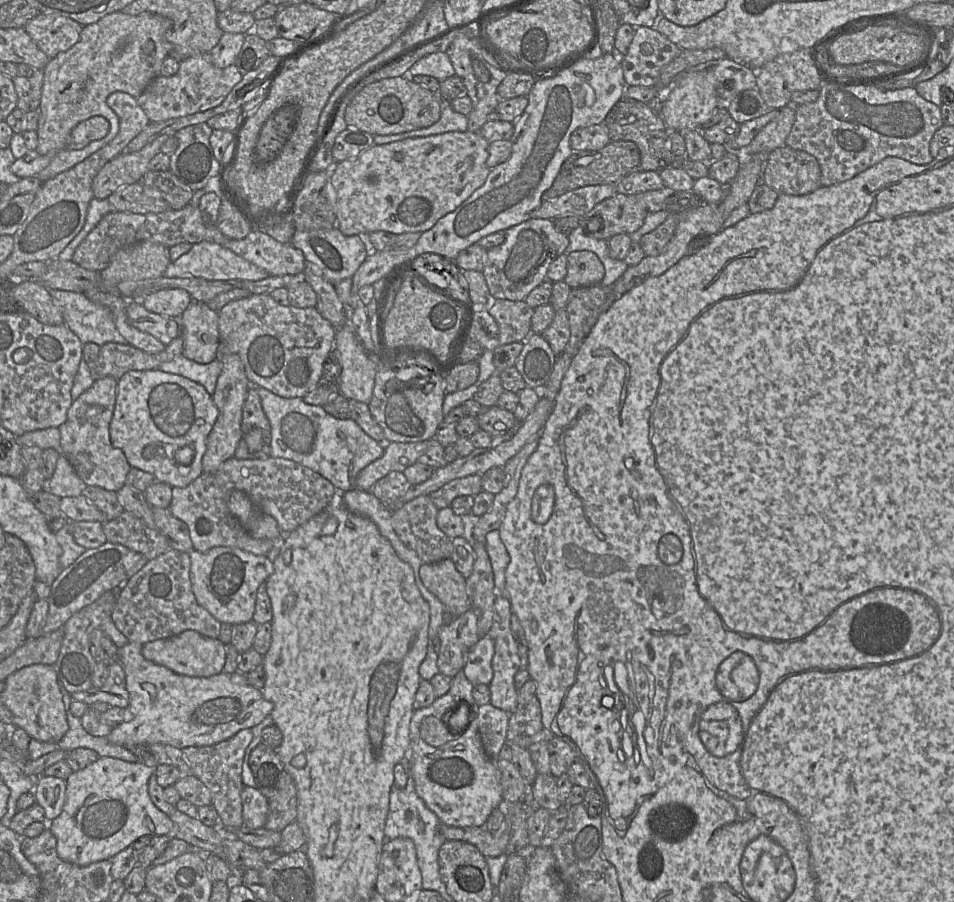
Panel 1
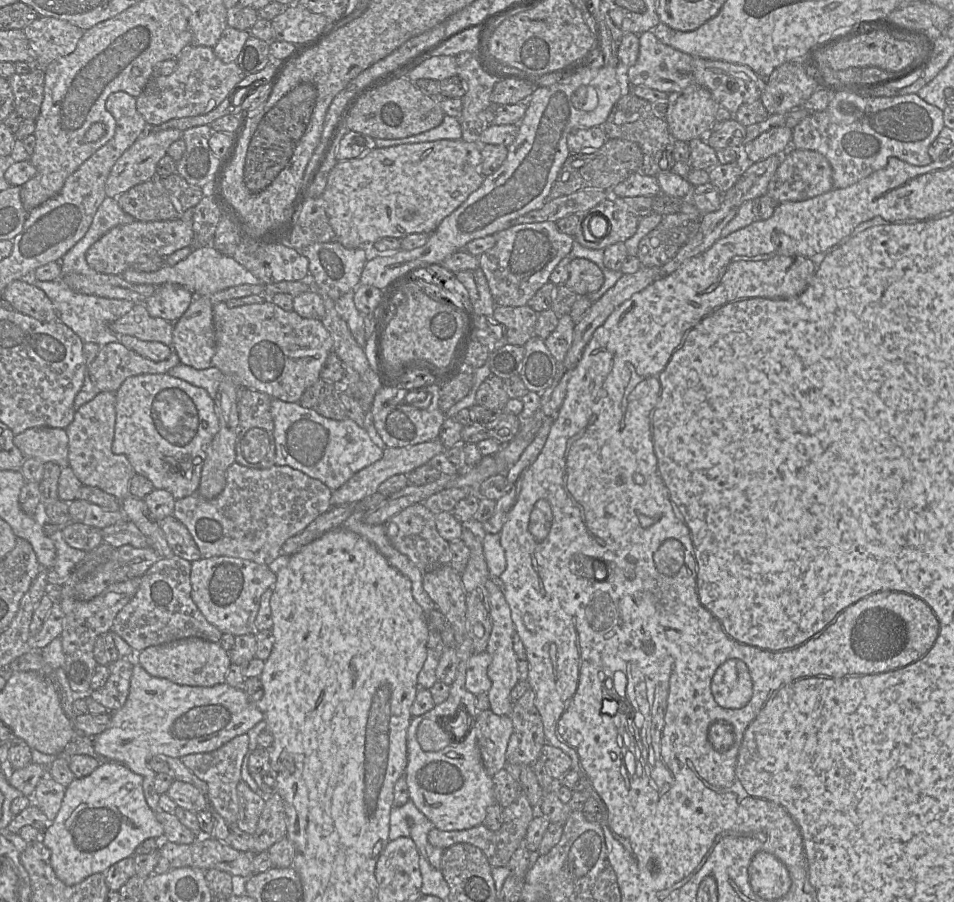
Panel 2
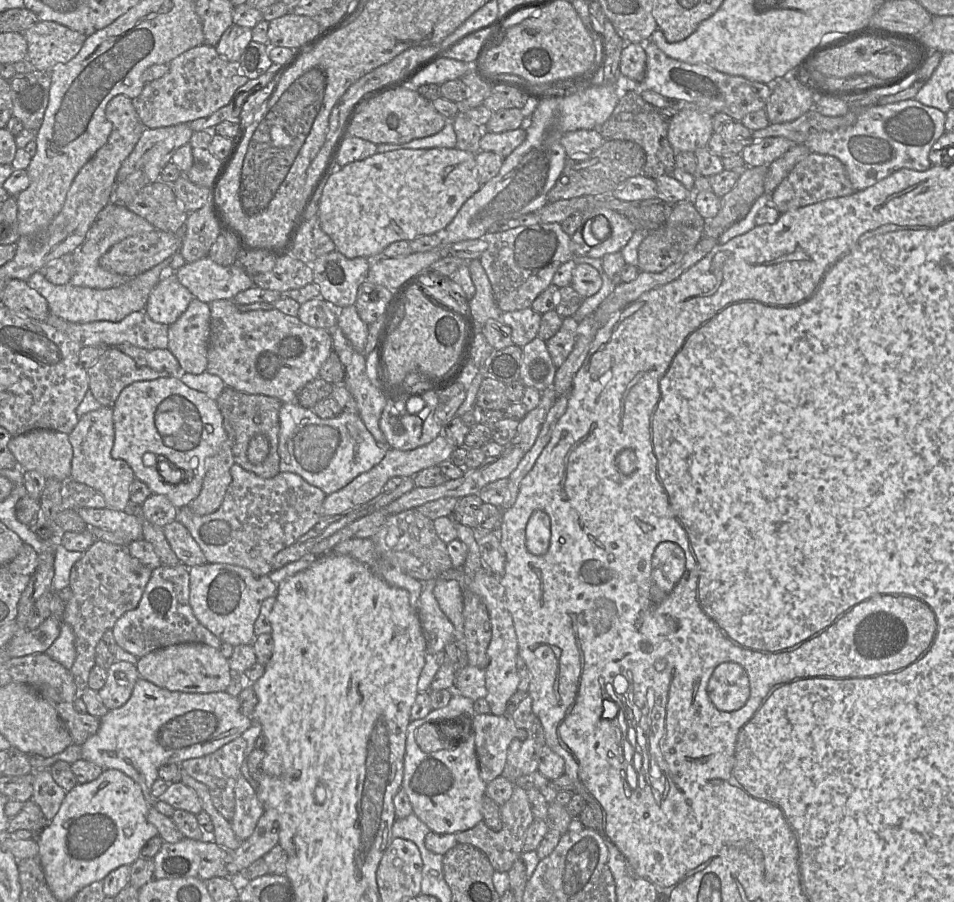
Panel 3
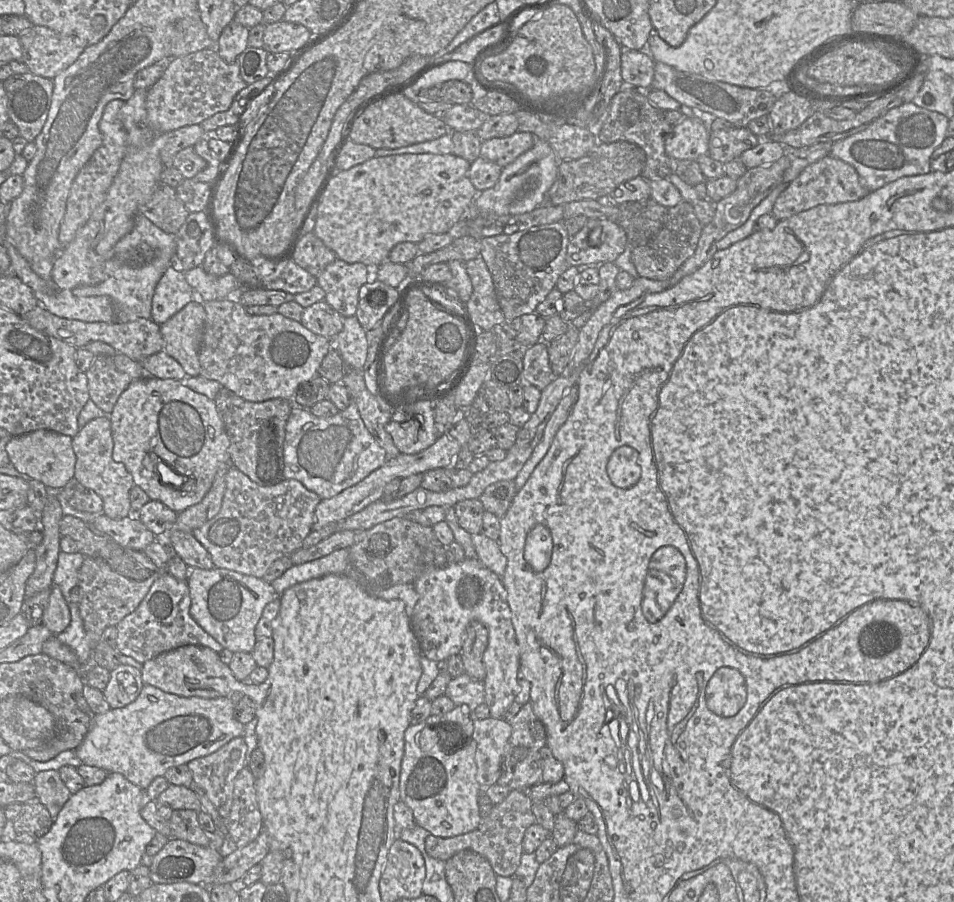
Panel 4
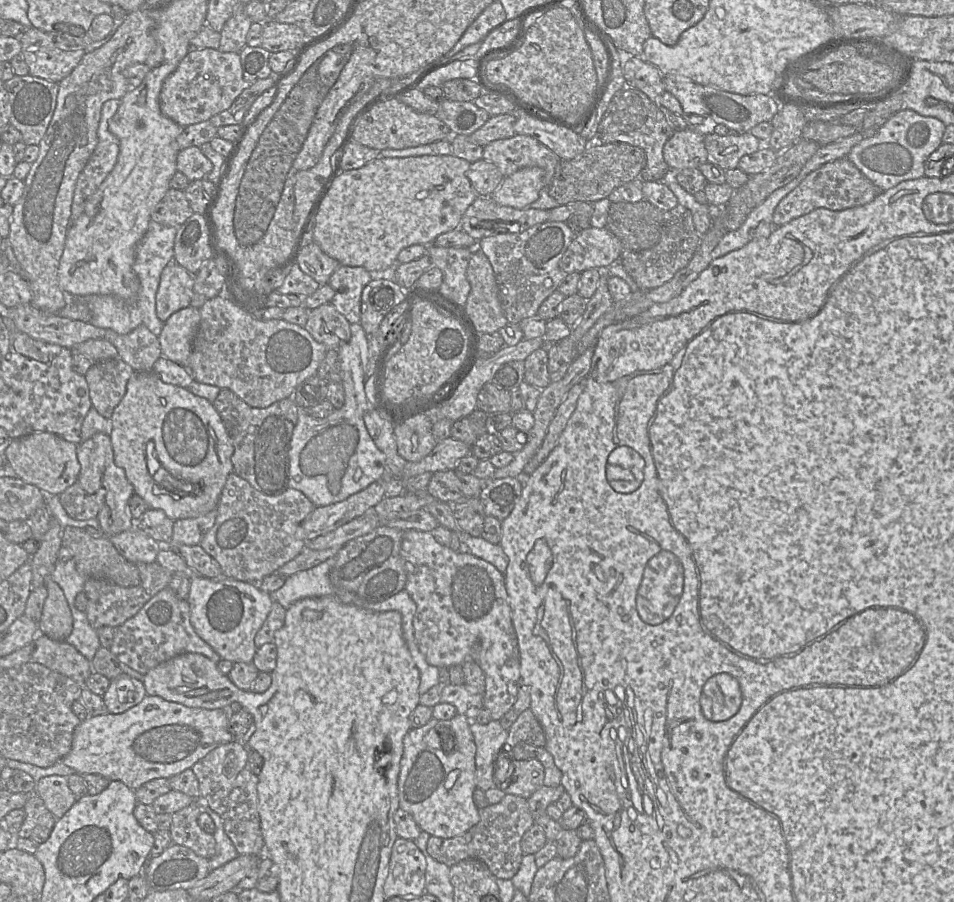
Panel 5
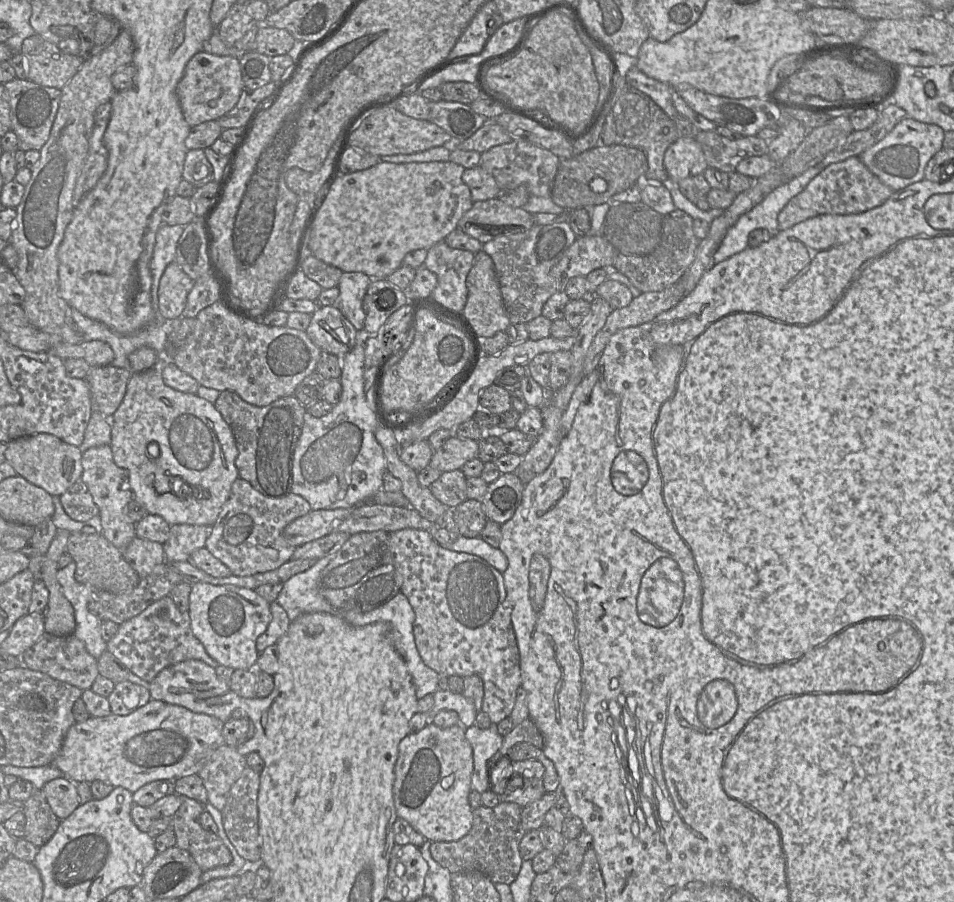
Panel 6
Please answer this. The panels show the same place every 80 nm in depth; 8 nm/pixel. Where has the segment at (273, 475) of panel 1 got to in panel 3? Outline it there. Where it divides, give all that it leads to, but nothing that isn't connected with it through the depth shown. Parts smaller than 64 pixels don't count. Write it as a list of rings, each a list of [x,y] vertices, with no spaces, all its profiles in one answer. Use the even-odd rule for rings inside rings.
[[[234,463],[230,474],[231,483],[215,512],[199,516],[183,506],[177,509],[176,520],[187,528],[208,563],[234,565],[255,575],[269,575],[274,556],[322,518],[322,504],[327,495],[292,472],[261,478]]]

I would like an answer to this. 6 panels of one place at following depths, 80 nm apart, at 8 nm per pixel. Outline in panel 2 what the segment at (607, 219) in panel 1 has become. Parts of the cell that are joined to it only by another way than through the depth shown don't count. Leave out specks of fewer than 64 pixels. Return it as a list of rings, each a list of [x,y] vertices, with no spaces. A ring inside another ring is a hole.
[[[612,196],[589,210],[588,215],[595,214],[602,214],[608,219],[610,223],[610,231],[608,234],[596,242],[586,241],[583,236],[582,228],[578,228],[574,235],[575,241],[591,249],[605,250],[612,244],[625,242],[635,234],[640,219],[628,211],[623,198]]]

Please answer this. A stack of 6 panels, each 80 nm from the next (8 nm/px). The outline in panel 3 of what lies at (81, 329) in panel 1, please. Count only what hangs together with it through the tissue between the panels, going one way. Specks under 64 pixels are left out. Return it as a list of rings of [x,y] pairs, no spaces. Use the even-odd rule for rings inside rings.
[[[173,256],[168,257],[151,269],[132,277],[123,285],[115,288],[93,289],[83,286],[74,286],[70,283],[55,285],[45,278],[42,271],[31,275],[27,283],[46,299],[50,314],[74,323],[88,323],[94,321],[118,322],[132,312],[145,308],[153,288],[170,272],[172,257]]]

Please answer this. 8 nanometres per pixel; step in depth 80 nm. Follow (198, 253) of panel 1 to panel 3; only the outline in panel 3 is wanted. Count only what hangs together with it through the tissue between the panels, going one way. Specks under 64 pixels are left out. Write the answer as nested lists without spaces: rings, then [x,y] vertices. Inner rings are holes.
[[[209,256],[184,264],[175,275],[195,298],[206,303],[233,299],[239,292],[255,286],[251,275],[240,264],[222,266]]]

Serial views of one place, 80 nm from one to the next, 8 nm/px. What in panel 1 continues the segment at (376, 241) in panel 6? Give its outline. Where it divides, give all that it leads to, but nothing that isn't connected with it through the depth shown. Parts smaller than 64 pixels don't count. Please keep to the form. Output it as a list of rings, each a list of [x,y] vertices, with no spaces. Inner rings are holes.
[[[450,131],[442,134],[430,135],[426,137],[407,138],[382,145],[373,145],[364,150],[355,158],[349,158],[342,162],[336,162],[331,169],[331,182],[336,191],[336,216],[337,227],[347,236],[359,235],[363,233],[372,233],[374,231],[388,231],[393,234],[402,234],[405,232],[425,232],[431,229],[436,222],[446,214],[459,207],[476,189],[481,187],[490,173],[487,165],[489,141],[479,132]]]

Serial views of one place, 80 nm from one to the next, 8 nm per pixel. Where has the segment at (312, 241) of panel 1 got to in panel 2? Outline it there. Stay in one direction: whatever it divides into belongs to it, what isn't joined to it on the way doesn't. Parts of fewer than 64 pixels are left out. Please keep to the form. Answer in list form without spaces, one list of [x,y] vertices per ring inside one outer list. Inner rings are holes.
[[[334,240],[314,243],[297,251],[309,260],[315,291],[324,291],[337,301],[347,292],[355,291],[361,284],[361,274],[367,262],[363,248],[349,249]]]

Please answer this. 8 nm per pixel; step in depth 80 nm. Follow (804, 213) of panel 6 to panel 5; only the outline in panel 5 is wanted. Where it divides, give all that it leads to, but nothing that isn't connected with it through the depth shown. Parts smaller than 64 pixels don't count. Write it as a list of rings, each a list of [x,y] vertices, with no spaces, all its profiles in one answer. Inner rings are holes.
[[[847,157],[840,158],[809,173],[794,190],[787,194],[777,205],[772,223],[774,227],[781,227],[820,208],[841,211],[862,206],[872,202],[882,191]]]

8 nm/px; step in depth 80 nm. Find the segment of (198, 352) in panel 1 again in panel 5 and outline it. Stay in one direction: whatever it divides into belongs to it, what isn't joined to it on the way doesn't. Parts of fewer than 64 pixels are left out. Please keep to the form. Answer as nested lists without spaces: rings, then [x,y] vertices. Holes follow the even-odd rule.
[[[192,305],[173,313],[164,323],[159,335],[161,355],[188,369],[200,318],[200,308]]]

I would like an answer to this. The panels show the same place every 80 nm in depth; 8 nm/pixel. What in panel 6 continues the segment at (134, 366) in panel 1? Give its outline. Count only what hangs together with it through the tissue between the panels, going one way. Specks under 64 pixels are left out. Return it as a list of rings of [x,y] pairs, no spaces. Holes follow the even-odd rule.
[[[111,364],[91,367],[85,380],[91,394],[92,412],[98,411],[104,417],[111,417],[124,399],[131,376],[129,369]]]

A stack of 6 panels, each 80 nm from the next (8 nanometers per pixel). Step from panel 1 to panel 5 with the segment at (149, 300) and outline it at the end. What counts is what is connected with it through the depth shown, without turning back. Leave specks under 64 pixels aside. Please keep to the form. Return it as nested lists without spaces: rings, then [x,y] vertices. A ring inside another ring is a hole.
[[[174,261],[163,269],[156,293],[156,313],[161,321],[190,306],[194,276]]]

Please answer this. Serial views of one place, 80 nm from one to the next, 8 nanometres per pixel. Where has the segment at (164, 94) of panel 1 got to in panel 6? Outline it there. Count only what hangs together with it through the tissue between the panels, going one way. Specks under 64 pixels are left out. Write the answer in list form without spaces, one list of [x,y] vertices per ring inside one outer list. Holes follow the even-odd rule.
[[[204,50],[189,60],[176,87],[184,118],[191,128],[206,121],[217,121],[234,108],[244,91],[239,57],[218,56]]]

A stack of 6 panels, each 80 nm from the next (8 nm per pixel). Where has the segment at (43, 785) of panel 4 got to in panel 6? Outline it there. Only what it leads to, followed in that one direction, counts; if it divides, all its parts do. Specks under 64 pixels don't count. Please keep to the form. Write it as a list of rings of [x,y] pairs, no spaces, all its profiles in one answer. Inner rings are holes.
[[[67,777],[55,778],[41,789],[55,815],[64,820],[80,805],[76,784]]]

